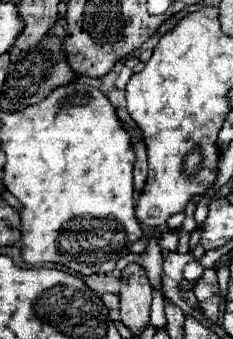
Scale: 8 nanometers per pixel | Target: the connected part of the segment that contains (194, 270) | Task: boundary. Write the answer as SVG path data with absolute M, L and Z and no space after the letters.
M192 260L192 262L188 262L186 266L184 266L184 278L186 280L200 280L200 276L202 276L202 272L204 272L204 268L196 262L196 260Z

